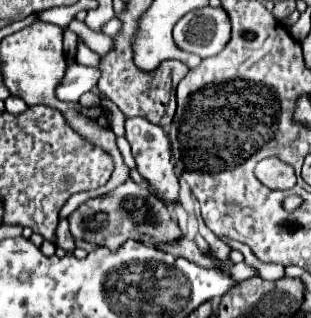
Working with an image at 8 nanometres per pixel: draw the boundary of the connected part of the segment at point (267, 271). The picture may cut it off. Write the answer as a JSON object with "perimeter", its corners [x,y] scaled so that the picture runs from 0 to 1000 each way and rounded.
{"perimeter":[[[733,758],[733,770],[740,770],[746,783],[778,789],[791,833],[804,833],[810,846],[823,846],[823,858],[830,858],[842,877],[894,877],[894,871],[913,871],[913,840],[907,840],[907,833],[881,833],[881,827],[868,827],[868,833],[862,833],[862,827],[823,821],[823,814],[817,814],[817,802],[804,796],[804,783],[797,783],[797,777],[785,777],[778,764],[746,764],[746,758]]]}

